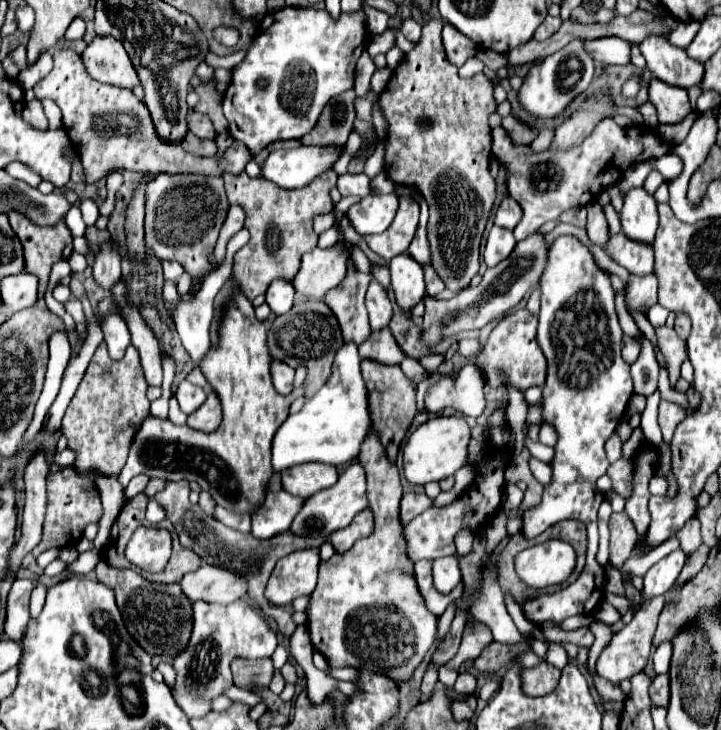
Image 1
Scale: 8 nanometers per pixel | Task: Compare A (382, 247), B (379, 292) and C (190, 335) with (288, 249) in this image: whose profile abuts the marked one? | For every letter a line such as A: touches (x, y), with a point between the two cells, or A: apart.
A: apart
B: apart
C: touches (240, 248)

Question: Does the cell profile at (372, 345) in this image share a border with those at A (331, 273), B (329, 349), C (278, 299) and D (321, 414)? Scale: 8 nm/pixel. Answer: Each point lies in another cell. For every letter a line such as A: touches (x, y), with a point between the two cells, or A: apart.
A: apart
B: apart
C: apart
D: touches (358, 352)

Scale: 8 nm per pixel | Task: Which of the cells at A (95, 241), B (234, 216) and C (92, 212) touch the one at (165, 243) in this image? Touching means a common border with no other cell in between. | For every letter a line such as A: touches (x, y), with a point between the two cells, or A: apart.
A: apart
B: touches (220, 228)
C: apart

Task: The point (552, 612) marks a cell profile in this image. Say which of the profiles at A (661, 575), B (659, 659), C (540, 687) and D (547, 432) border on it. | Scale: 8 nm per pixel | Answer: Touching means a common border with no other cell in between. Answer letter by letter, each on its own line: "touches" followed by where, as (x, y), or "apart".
A: apart
B: apart
C: apart
D: touches (554, 429)

